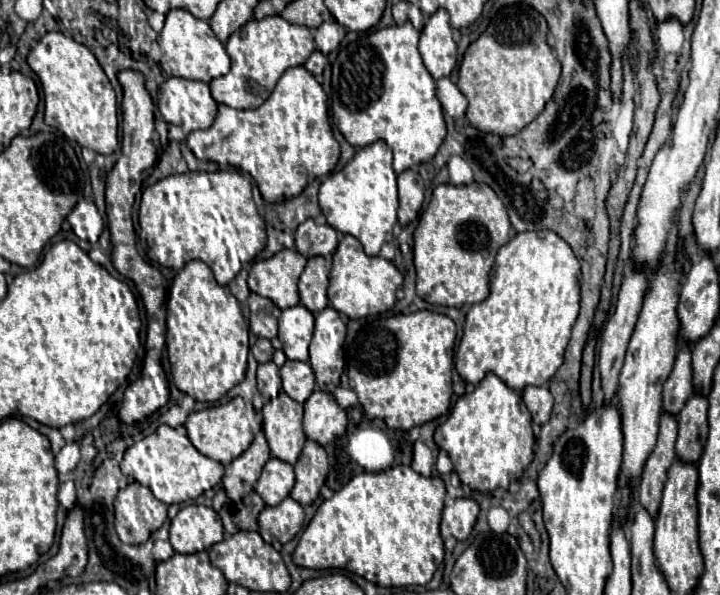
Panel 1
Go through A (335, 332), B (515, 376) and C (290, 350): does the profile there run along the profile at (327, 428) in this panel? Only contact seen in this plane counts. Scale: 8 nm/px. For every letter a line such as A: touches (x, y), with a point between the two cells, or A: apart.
A: touches (324, 391)
B: apart
C: apart

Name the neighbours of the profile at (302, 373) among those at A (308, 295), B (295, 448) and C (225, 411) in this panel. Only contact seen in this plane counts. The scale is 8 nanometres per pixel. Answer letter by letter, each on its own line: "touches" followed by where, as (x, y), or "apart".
A: apart
B: touches (291, 398)
C: apart

